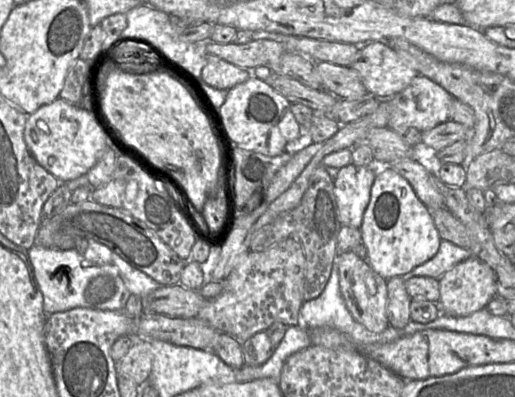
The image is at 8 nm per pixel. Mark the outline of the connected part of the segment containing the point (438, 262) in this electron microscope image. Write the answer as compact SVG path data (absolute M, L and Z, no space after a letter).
M441 240L437 253L425 263L414 268L410 273L401 276L405 281L414 276L432 277L439 279L445 272L473 254L470 250Z

